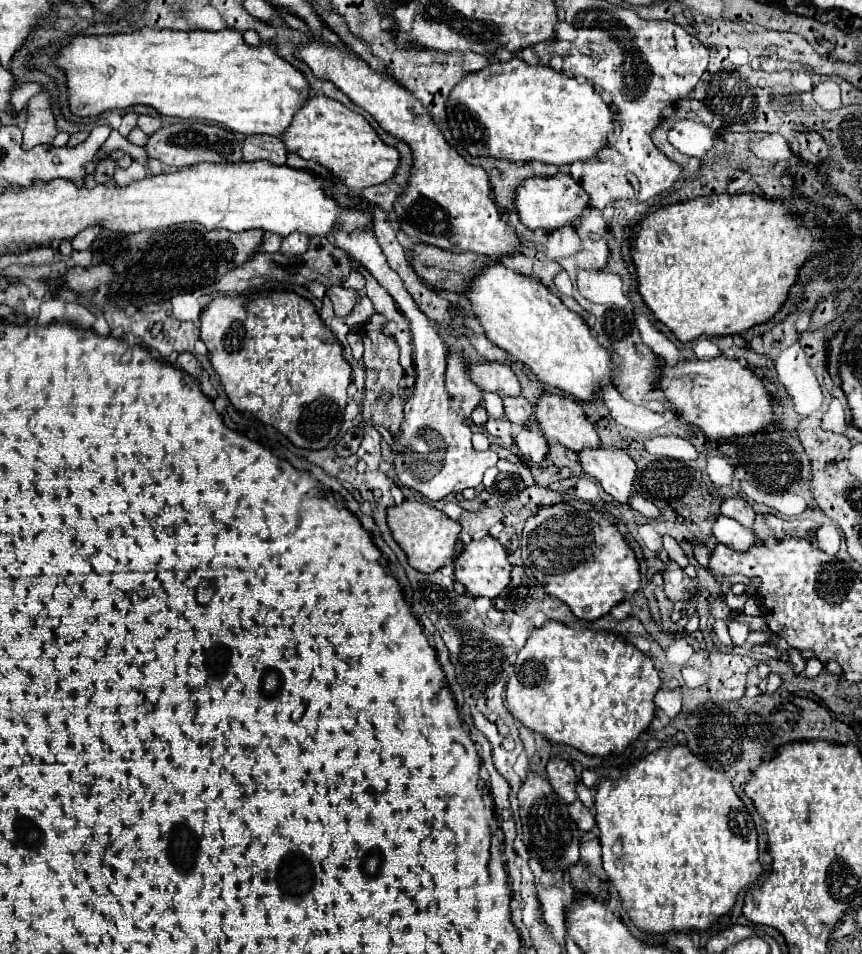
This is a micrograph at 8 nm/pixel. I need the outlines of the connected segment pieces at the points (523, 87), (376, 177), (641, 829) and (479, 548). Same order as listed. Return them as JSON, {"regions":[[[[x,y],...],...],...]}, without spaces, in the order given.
{"regions":[[[[513,57],[511,61],[493,63],[465,75],[449,93],[447,121],[453,139],[473,157],[497,157],[521,165],[529,161],[567,165],[597,157],[597,153],[607,145],[615,117],[591,83],[569,77],[563,71],[553,71],[551,67],[531,65]]],[[[311,95],[309,101],[293,115],[281,139],[287,153],[297,153],[303,159],[321,163],[341,185],[355,193],[369,185],[385,183],[393,177],[393,171],[397,171],[399,165],[399,153],[385,145],[359,113],[349,111],[339,101],[327,99],[325,95]]],[[[677,745],[671,749],[667,749],[667,747],[657,749],[657,751],[649,753],[647,757],[643,757],[641,761],[633,763],[629,769],[625,769],[619,779],[601,781],[597,785],[597,795],[595,795],[595,819],[597,819],[597,827],[599,827],[601,849],[603,849],[603,869],[609,875],[609,881],[617,887],[623,907],[627,909],[631,921],[639,929],[649,931],[649,933],[669,933],[669,931],[689,931],[689,929],[703,931],[703,929],[711,927],[715,923],[715,919],[719,919],[733,907],[739,891],[753,885],[763,873],[763,869],[757,861],[757,833],[755,833],[753,819],[745,811],[743,801],[733,791],[729,777],[717,769],[711,769],[701,759],[697,759],[685,745]]],[[[481,537],[481,539],[473,539],[469,545],[465,545],[465,549],[461,551],[461,555],[455,559],[455,579],[465,585],[467,593],[471,593],[473,597],[489,597],[495,599],[511,581],[509,577],[511,573],[511,565],[507,561],[507,553],[501,547],[501,543],[493,537]]]]}

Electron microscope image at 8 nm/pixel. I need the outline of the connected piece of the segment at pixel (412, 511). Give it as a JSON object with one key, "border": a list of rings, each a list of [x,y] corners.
{"border":[[[405,499],[401,505],[387,507],[387,525],[397,545],[407,553],[409,565],[421,573],[433,573],[455,557],[455,543],[461,525],[449,519],[443,511],[431,507],[429,503]]]}

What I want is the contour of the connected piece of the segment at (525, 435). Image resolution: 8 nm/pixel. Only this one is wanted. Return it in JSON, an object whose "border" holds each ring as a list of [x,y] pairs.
{"border":[[[521,429],[521,433],[515,437],[515,445],[519,447],[521,457],[531,463],[543,463],[549,449],[545,437],[535,429]]]}

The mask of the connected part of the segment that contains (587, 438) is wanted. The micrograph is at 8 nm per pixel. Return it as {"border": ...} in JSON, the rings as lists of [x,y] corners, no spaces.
{"border":[[[543,391],[533,401],[533,411],[545,437],[553,437],[573,451],[601,443],[595,427],[587,421],[583,407],[569,397]]]}

